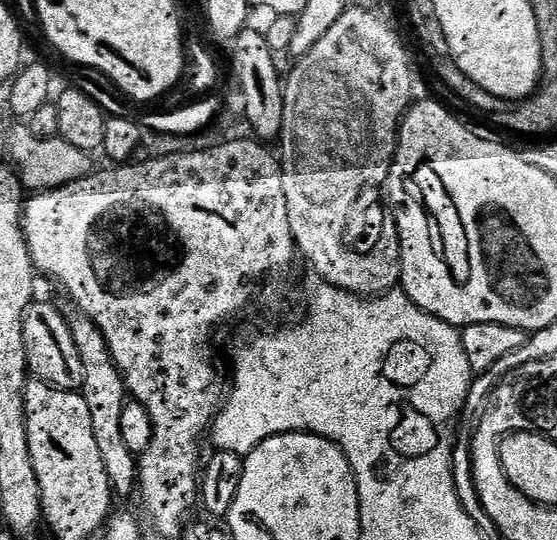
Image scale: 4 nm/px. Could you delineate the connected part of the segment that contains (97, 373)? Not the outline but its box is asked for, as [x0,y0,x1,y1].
[69,316,139,498]

